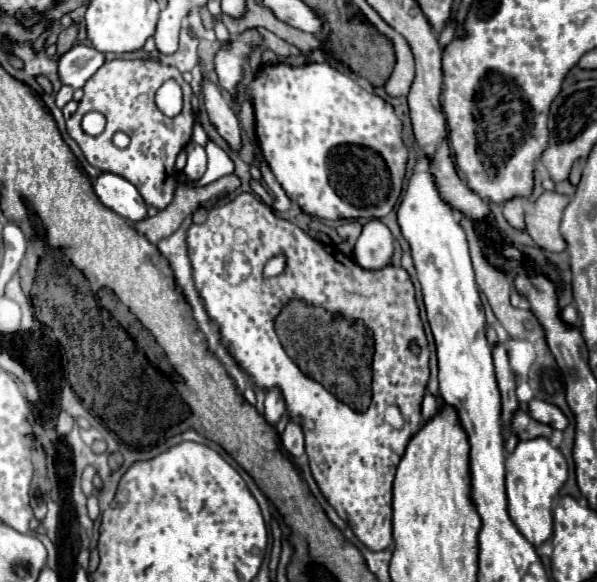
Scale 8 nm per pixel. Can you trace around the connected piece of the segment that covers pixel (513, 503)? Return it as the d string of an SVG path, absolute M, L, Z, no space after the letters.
M544 438L522 440L506 458L506 496L508 514L518 530L534 544L540 546L552 538L552 502L560 486L566 482L568 468L562 452Z

